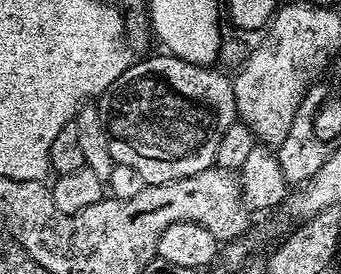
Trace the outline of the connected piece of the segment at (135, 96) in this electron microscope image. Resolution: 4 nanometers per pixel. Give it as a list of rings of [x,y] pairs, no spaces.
[[[170,54],[151,56],[148,60],[136,59],[107,87],[97,107],[103,116],[107,131],[109,154],[116,164],[129,166],[141,174],[144,185],[164,184],[177,178],[187,178],[215,164],[217,146],[225,138],[225,130],[236,123],[235,95],[230,75],[218,72],[218,67],[185,62]]]

